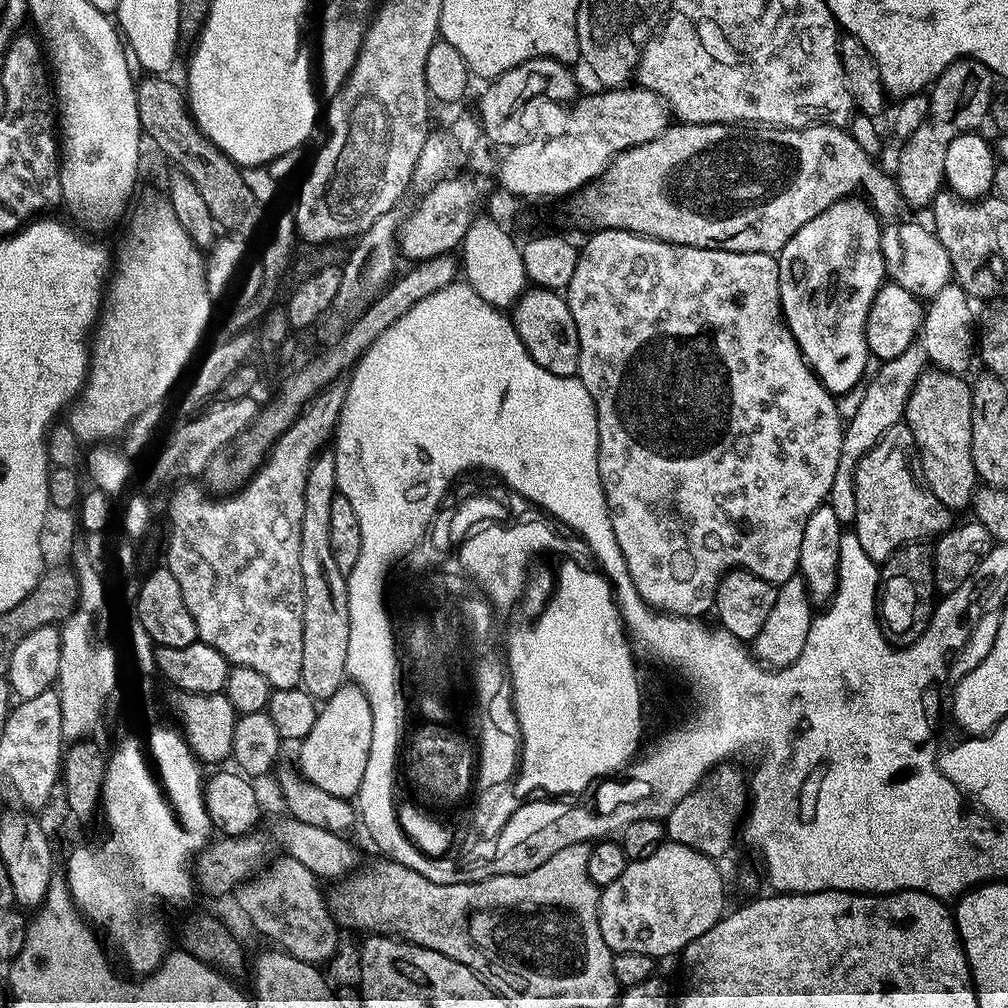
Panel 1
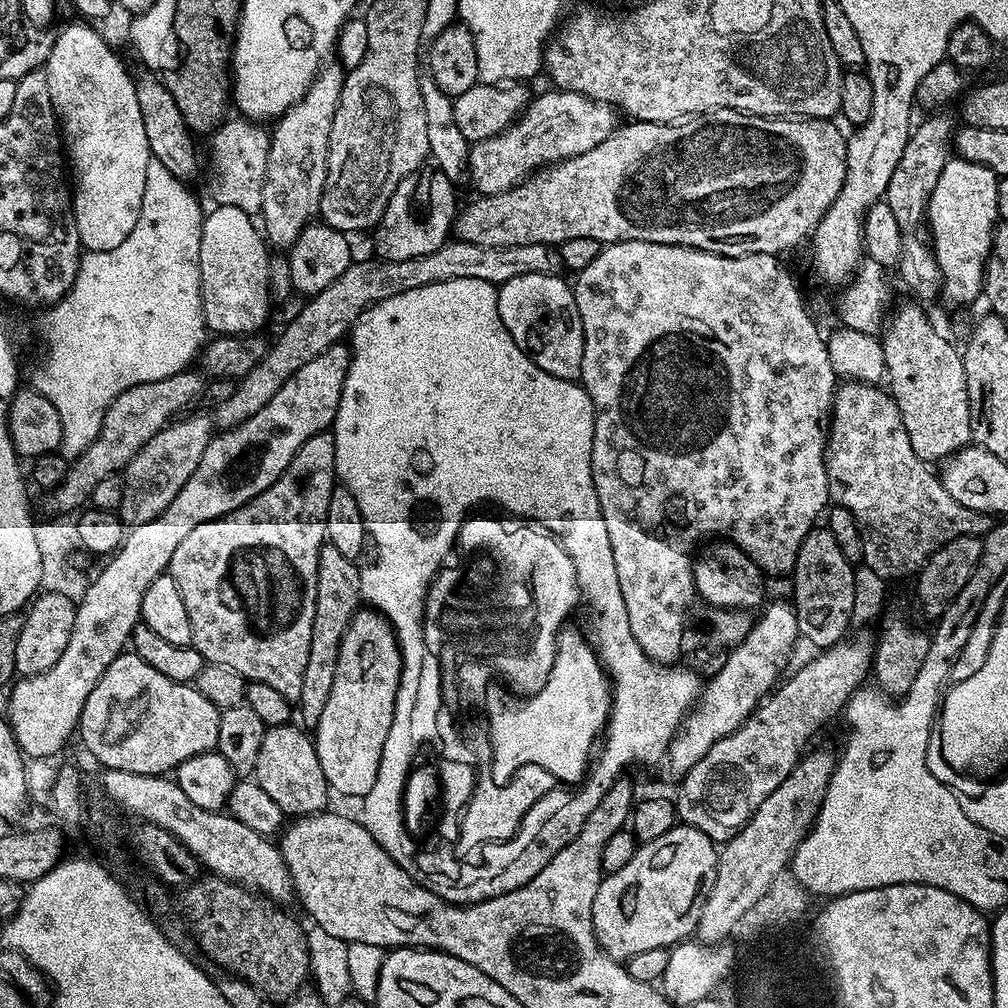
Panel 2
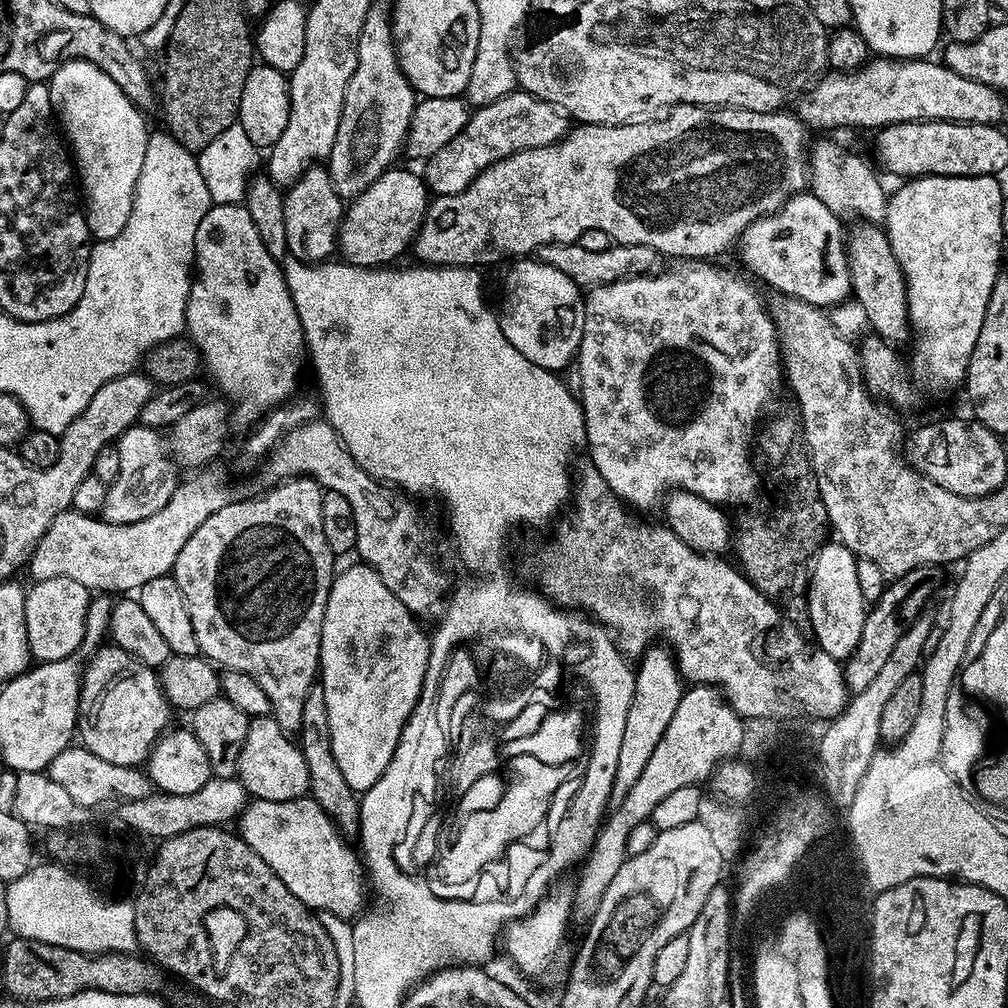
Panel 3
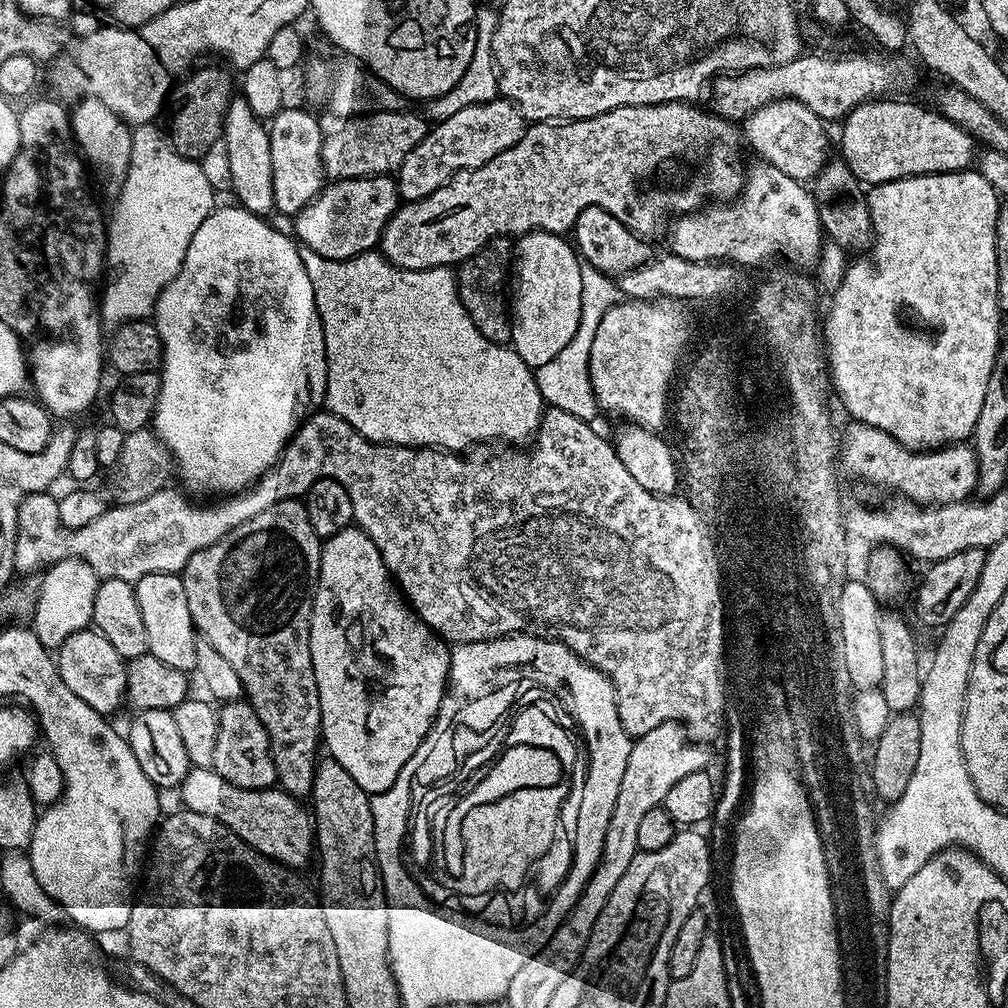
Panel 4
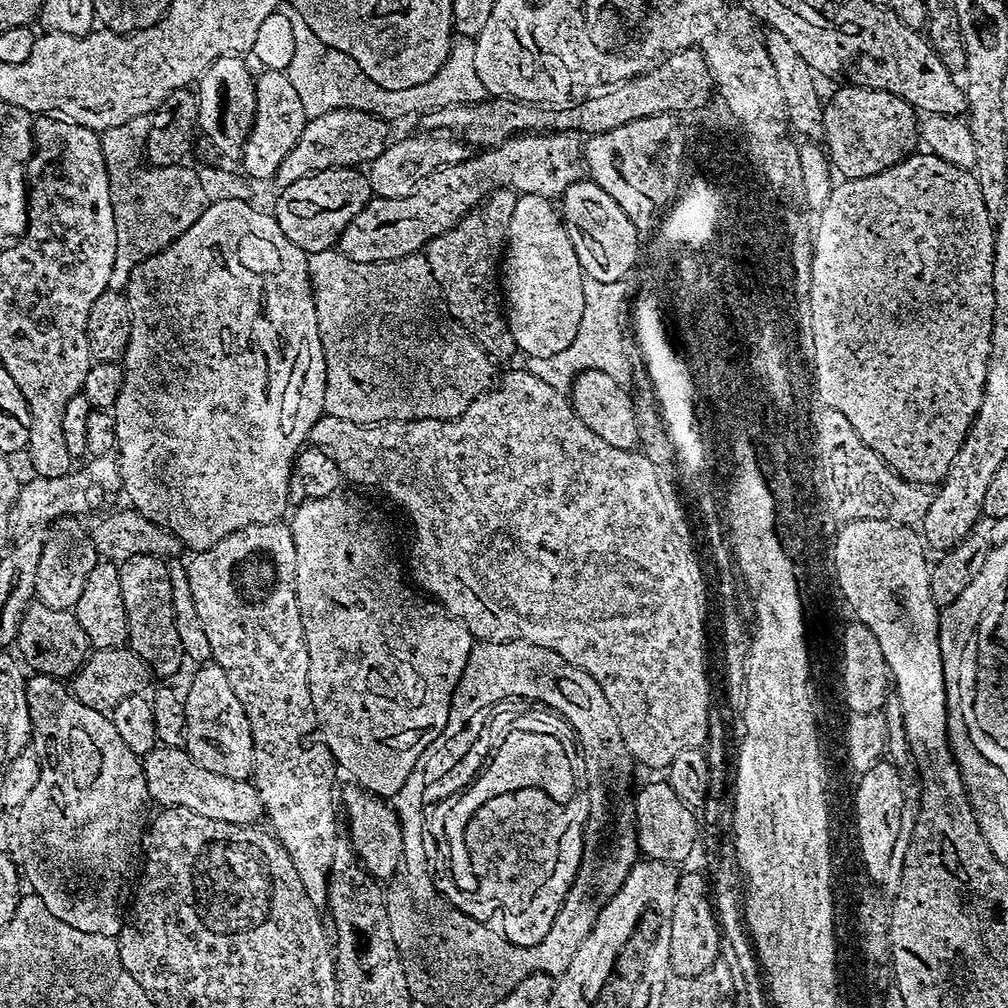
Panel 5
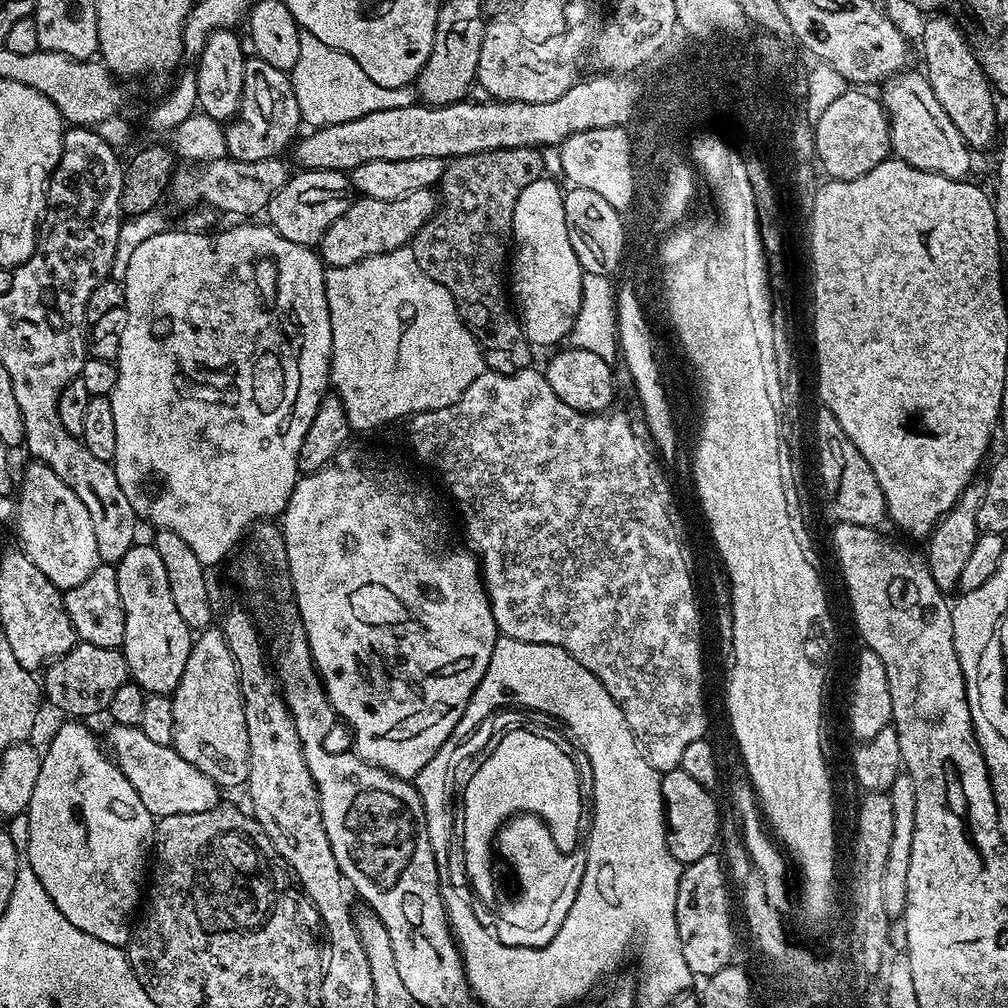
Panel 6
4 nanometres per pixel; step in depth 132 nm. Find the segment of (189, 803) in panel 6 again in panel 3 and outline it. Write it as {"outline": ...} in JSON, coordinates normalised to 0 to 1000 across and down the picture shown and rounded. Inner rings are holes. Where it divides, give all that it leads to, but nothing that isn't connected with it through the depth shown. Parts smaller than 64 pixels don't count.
{"outline":[[[309,789],[297,790],[291,794],[284,796],[268,796],[267,794],[251,793],[242,801],[241,806],[236,811],[236,828],[238,832],[244,835],[244,839],[248,839],[248,843],[252,843],[252,847],[256,847],[256,851],[260,851],[260,855],[264,855],[264,859],[268,859],[268,863],[272,863],[272,867],[276,867],[276,871],[280,871],[280,875],[284,875],[284,883],[288,883],[288,887],[292,887],[292,891],[296,891],[302,898],[310,902],[311,906],[321,907],[317,905],[326,905],[329,909],[338,909],[339,912],[348,914],[350,911],[358,908],[357,900],[361,897],[361,877],[363,881],[363,862],[359,856],[358,850],[355,848],[354,842],[349,841],[340,825],[334,821],[328,810],[323,808],[323,804],[319,804],[319,800],[315,800],[315,796],[310,793]]]}

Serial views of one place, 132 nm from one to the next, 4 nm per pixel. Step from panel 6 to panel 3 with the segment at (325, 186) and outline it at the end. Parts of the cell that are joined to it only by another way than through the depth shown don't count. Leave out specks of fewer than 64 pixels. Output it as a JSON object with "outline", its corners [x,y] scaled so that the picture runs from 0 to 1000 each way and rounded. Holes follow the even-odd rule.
{"outline":[[[390,165],[381,171],[358,194],[344,203],[337,222],[335,250],[344,261],[354,266],[388,263],[401,249],[406,249],[425,211],[427,191],[420,174]]]}

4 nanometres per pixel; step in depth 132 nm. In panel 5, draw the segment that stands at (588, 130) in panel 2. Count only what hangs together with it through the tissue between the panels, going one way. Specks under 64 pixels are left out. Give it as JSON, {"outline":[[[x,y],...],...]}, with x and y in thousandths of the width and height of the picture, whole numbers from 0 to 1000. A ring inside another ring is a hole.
{"outline":[[[421,133],[405,135],[402,139],[386,142],[375,157],[364,164],[365,184],[376,196],[403,196],[424,175],[439,167],[457,163],[464,158],[466,147],[459,138],[448,133]]]}

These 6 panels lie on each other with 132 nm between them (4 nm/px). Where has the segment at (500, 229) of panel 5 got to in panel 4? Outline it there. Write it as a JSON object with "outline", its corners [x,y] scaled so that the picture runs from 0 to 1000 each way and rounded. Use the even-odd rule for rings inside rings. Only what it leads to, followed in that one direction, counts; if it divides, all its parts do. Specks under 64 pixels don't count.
{"outline":[[[494,234],[484,239],[481,246],[459,258],[451,267],[452,287],[456,293],[462,312],[474,323],[474,327],[483,337],[491,341],[504,341],[508,335],[508,318],[506,316],[506,298],[500,295],[500,277],[505,277],[506,263],[510,258],[510,242],[505,235]]]}

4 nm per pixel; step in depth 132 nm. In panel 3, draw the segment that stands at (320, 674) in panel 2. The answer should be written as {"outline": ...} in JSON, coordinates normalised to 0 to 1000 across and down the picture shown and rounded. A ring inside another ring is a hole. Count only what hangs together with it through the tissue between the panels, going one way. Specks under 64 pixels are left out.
{"outline":[[[311,681],[308,688],[304,688],[304,697],[300,699],[300,720],[296,727],[296,737],[304,752],[304,764],[308,764],[306,784],[310,793],[323,804],[334,821],[342,830],[349,831],[357,824],[357,795],[354,787],[343,780],[343,772],[339,772],[339,764],[331,752],[331,744],[327,736],[327,707],[323,705],[323,688],[321,684]]]}

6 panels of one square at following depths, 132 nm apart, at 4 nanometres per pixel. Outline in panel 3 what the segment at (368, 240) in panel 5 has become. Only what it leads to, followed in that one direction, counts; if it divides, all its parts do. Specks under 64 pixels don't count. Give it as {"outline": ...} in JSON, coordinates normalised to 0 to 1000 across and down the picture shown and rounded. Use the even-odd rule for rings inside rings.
{"outline":[[[672,103],[666,108],[656,119],[647,119],[643,117],[636,117],[630,121],[624,121],[621,123],[577,123],[572,122],[570,126],[563,130],[553,143],[547,143],[546,145],[538,145],[537,147],[531,147],[530,149],[518,149],[517,151],[511,151],[506,153],[502,157],[498,157],[494,161],[490,161],[485,167],[478,173],[474,173],[474,177],[470,177],[470,181],[466,181],[466,185],[462,185],[462,188],[458,188],[454,192],[446,192],[445,194],[433,194],[432,197],[426,201],[425,211],[421,214],[421,219],[417,225],[417,229],[413,231],[411,239],[411,250],[413,246],[414,259],[420,260],[425,264],[447,264],[450,266],[458,266],[461,264],[477,264],[476,262],[492,262],[495,258],[507,259],[509,256],[520,256],[525,252],[531,251],[540,242],[570,242],[574,239],[575,233],[581,228],[601,228],[601,232],[613,242],[636,242],[637,244],[645,244],[651,250],[655,251],[656,255],[663,256],[663,254],[671,254],[667,256],[678,256],[679,258],[697,258],[701,259],[703,256],[714,256],[718,249],[722,245],[729,243],[733,239],[734,234],[738,229],[747,222],[752,216],[757,214],[763,214],[765,210],[771,210],[773,206],[780,201],[786,194],[791,194],[793,190],[799,189],[804,183],[804,163],[800,158],[800,144],[803,142],[803,132],[800,130],[800,125],[794,119],[793,115],[789,113],[783,113],[781,110],[771,109],[769,111],[745,111],[739,107],[724,107],[721,105],[695,105],[692,103]]]}

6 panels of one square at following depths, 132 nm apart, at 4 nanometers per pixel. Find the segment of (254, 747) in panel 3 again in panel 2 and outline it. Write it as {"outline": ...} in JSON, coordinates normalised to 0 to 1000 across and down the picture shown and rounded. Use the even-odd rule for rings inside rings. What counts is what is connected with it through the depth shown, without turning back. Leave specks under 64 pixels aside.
{"outline":[[[287,716],[263,725],[260,744],[256,744],[252,773],[287,811],[311,810],[326,801],[327,783],[323,768],[319,768],[319,756],[315,756],[311,731],[293,717]]]}

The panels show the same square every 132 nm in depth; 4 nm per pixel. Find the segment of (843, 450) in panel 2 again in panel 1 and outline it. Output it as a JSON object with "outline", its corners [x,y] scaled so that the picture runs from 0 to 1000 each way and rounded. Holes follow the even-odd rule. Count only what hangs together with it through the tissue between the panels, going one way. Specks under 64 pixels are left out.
{"outline":[[[894,419],[879,427],[877,433],[850,460],[850,512],[847,527],[851,538],[855,538],[854,545],[859,546],[859,550],[863,550],[863,554],[870,558],[882,556],[897,540],[920,537],[920,532],[932,533],[934,528],[939,528],[946,520],[945,505],[935,502],[935,498],[927,494],[925,487],[911,471],[907,463],[906,444],[905,429],[901,426],[900,420]]]}

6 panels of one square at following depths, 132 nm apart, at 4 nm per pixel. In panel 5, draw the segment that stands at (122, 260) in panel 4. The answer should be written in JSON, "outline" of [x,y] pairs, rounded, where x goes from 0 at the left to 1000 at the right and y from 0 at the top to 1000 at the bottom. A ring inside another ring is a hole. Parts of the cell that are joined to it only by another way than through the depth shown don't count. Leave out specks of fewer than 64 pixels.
{"outline":[[[150,114],[131,117],[121,125],[109,125],[99,132],[99,144],[109,173],[115,220],[124,235],[135,234],[135,242],[151,252],[171,239],[201,212],[207,201],[195,172],[187,165],[156,167],[145,158],[147,134],[153,126]]]}

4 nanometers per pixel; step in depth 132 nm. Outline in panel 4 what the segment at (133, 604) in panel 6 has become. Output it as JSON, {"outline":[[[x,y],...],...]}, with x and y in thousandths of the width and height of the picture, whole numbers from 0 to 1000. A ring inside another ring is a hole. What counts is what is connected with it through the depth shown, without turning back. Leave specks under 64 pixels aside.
{"outline":[[[173,567],[145,569],[134,576],[133,582],[137,605],[141,605],[141,621],[145,621],[145,637],[149,650],[157,653],[157,657],[165,657],[165,661],[173,661],[173,665],[193,668],[196,628],[190,620],[182,574]]]}

